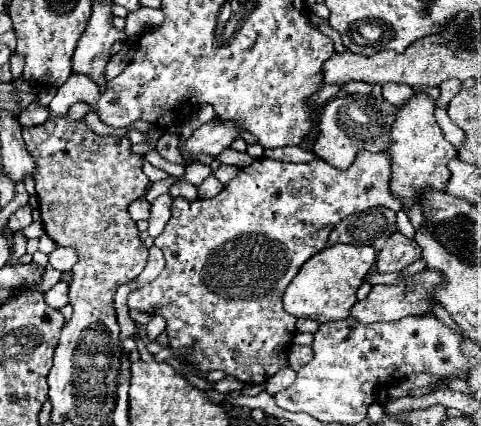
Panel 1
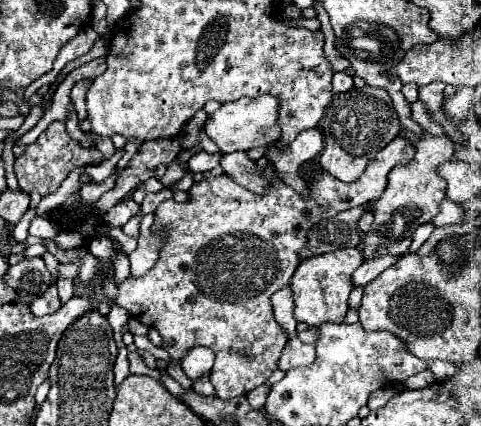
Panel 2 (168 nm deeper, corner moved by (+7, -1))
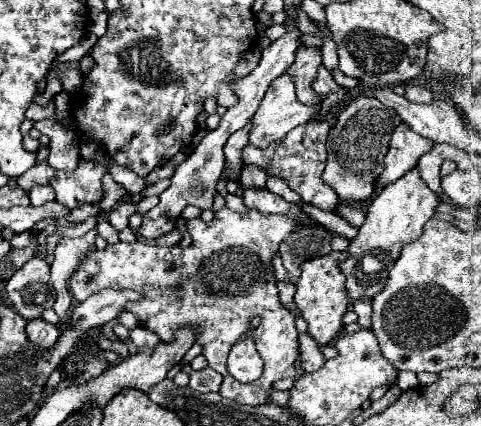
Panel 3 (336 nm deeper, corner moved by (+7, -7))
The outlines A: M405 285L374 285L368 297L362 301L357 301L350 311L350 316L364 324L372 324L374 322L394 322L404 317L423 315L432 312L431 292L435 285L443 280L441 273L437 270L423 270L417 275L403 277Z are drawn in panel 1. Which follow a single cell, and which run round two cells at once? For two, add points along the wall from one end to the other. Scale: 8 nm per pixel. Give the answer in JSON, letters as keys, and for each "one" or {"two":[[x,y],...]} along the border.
{"A":"one"}

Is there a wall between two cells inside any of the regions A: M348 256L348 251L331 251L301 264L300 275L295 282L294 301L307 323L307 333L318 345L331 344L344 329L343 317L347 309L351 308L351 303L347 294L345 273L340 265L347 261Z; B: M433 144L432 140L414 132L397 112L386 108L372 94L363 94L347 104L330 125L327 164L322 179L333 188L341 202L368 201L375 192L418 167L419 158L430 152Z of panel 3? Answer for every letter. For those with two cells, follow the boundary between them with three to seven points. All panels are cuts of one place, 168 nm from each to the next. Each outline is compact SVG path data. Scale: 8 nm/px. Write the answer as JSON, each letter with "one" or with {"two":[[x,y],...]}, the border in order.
{"A":"one","B":{"two":[[402,122],[390,136],[383,166],[373,182],[375,191]]}}

